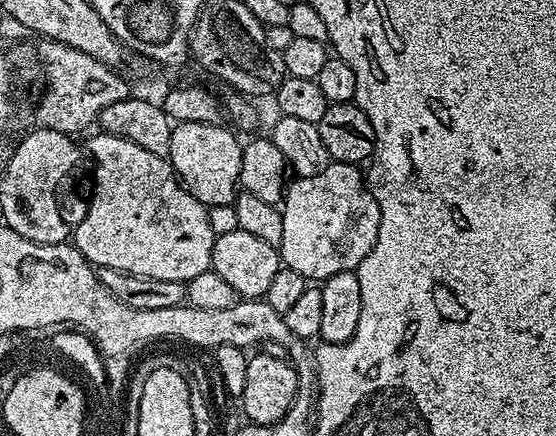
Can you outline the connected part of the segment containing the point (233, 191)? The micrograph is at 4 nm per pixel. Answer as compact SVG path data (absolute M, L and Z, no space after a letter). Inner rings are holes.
M179 121L172 131L168 160L174 168L174 175L200 204L207 207L233 205L240 192L238 176L242 145L233 137L235 134L225 124L223 125Z

